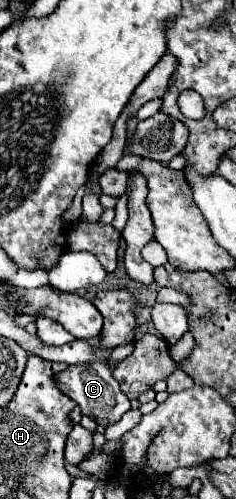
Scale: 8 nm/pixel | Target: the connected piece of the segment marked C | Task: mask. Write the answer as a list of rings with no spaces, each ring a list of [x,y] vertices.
[[[102,363],[70,365],[66,371],[56,375],[56,385],[64,395],[68,395],[80,407],[82,415],[94,419],[102,427],[120,421],[122,415],[130,409],[130,399],[122,395],[118,381],[112,377],[112,371],[108,367],[102,367]]]

